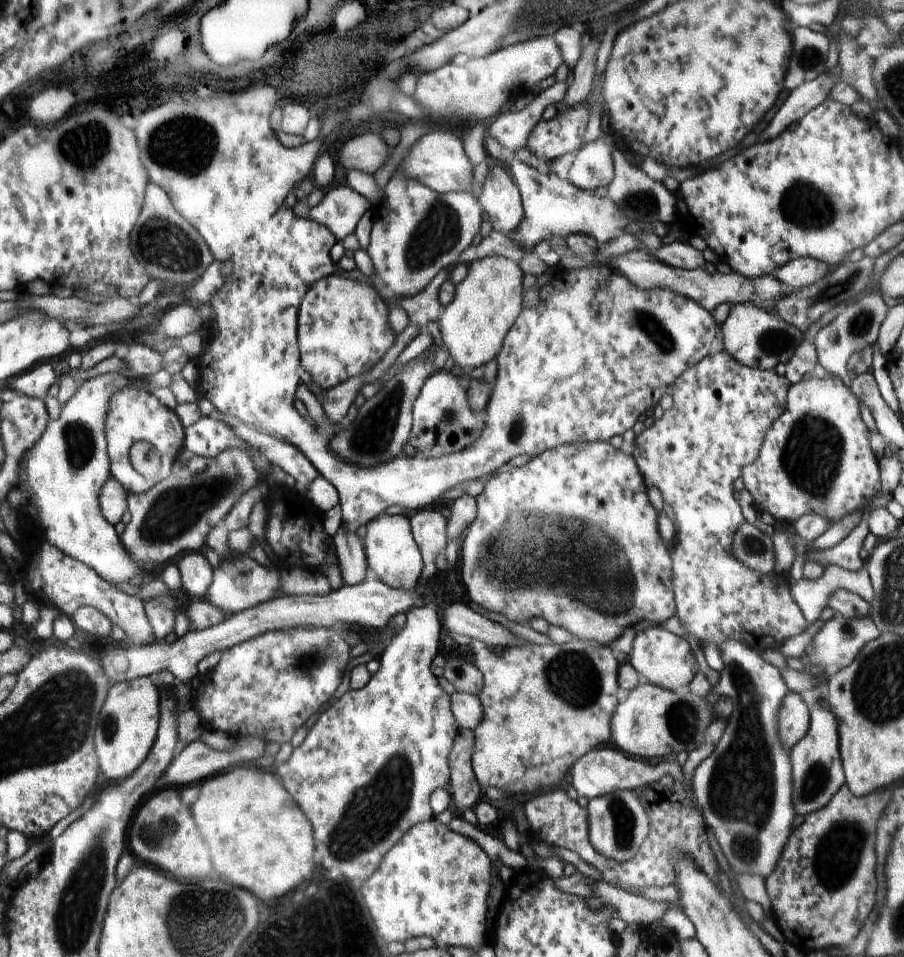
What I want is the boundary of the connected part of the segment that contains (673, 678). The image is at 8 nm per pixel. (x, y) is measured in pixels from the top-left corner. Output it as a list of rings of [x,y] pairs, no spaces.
[[[643,626],[634,638],[634,647],[628,656],[627,662],[636,670],[636,673],[652,685],[676,691],[688,688],[698,672],[698,664],[694,660],[692,648],[684,638],[678,638],[664,626]]]

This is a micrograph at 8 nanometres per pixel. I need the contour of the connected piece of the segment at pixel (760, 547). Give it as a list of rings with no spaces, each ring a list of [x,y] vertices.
[[[743,523],[733,539],[730,553],[748,566],[768,575],[776,567],[775,546],[771,536],[754,525]]]

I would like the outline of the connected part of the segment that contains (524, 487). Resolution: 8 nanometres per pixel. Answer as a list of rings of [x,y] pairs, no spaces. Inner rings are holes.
[[[576,442],[542,452],[541,456],[530,459],[522,468],[504,469],[502,474],[493,474],[484,479],[485,488],[482,494],[475,498],[477,503],[477,518],[466,528],[460,541],[462,550],[462,579],[467,595],[478,606],[488,612],[496,612],[520,624],[529,624],[532,618],[542,618],[549,625],[564,628],[574,639],[590,641],[594,644],[610,645],[628,626],[638,620],[650,622],[667,622],[674,616],[673,566],[672,555],[666,543],[662,541],[658,531],[659,514],[650,503],[644,474],[638,469],[637,462],[631,455],[626,455],[621,449],[610,442]],[[616,596],[648,596],[642,604],[636,604],[636,598],[616,598]]]

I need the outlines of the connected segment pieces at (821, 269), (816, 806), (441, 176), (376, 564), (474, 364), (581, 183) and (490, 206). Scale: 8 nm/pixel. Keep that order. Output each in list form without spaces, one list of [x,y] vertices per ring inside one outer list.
[[[799,257],[778,268],[772,276],[781,283],[782,287],[792,291],[810,287],[823,279],[826,272],[828,266],[825,263],[809,257]]]
[[[812,690],[804,695],[805,704],[812,714],[809,735],[790,750],[793,764],[793,792],[796,799],[796,814],[804,816],[825,808],[842,787],[845,787],[844,762],[841,760],[840,721],[833,706]]]
[[[432,130],[430,134],[423,135],[410,148],[408,155],[402,160],[398,168],[404,168],[404,176],[420,181],[426,187],[438,193],[449,191],[470,191],[473,164],[464,150],[464,142],[450,132]]]
[[[382,514],[361,532],[367,566],[380,582],[394,589],[414,589],[414,586],[418,584],[418,576],[422,572],[422,556],[418,550],[420,546],[416,546],[417,542],[412,540],[413,534],[410,534],[410,526],[408,518],[402,515]]]
[[[502,255],[488,256],[481,260],[468,263],[468,275],[458,286],[454,300],[445,307],[437,326],[442,335],[442,342],[447,354],[454,359],[456,365],[470,371],[482,365],[488,364],[496,357],[502,348],[502,342],[517,323],[522,311],[522,270],[512,262],[512,259]]]
[[[604,132],[593,142],[584,143],[570,166],[570,183],[588,193],[607,188],[615,174],[615,146],[614,136]]]
[[[492,166],[477,198],[496,232],[510,236],[522,221],[524,212],[518,188],[502,166]]]

